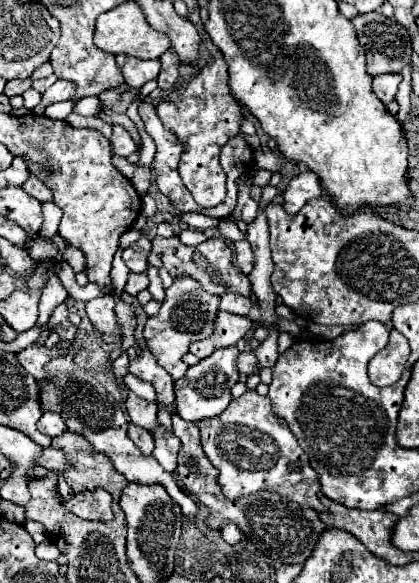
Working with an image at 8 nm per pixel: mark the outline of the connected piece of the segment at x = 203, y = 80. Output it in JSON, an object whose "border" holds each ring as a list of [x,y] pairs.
{"border":[[[217,52],[207,64],[191,78],[183,82],[183,86],[167,92],[161,102],[155,106],[157,116],[167,130],[171,130],[183,146],[179,174],[185,186],[191,190],[197,204],[203,208],[211,208],[223,202],[225,196],[225,172],[219,166],[221,148],[241,132],[241,106],[235,102],[229,90],[229,74],[227,64]]]}

